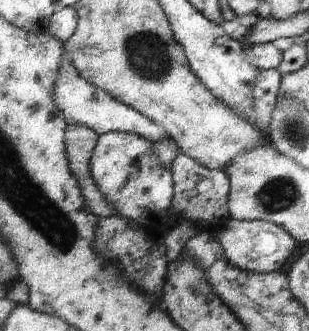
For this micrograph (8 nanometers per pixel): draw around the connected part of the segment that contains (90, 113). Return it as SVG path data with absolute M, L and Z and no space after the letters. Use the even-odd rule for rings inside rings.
M61 59L60 73L54 82L53 100L63 112L68 125L85 125L99 136L109 131L135 133L149 142L156 143L168 137L165 129L133 107L113 98L108 92L87 82L67 59Z

